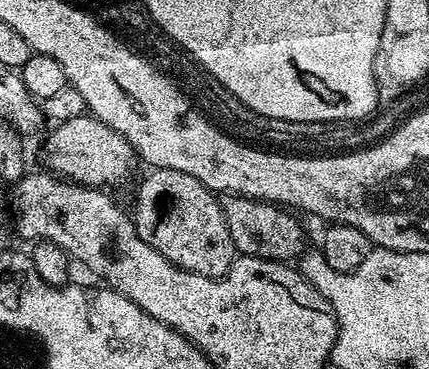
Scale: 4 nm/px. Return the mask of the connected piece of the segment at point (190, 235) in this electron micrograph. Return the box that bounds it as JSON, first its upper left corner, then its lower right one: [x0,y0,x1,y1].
[133,167,237,277]

